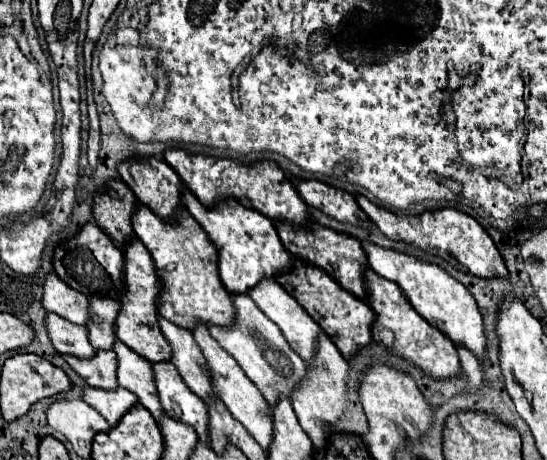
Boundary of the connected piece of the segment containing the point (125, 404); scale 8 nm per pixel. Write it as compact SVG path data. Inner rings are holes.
M87 386L83 390L83 400L93 406L111 426L117 426L119 420L129 412L133 406L137 406L137 396L125 388L117 388L113 392L105 392L101 388Z

